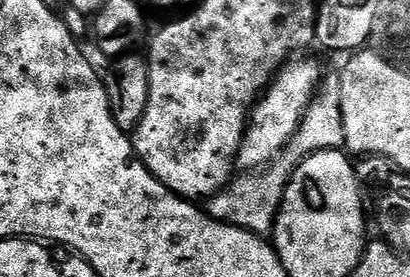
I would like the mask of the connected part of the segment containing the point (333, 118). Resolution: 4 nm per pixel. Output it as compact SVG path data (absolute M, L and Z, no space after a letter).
M330 72L323 78L322 86L318 94L314 96L296 137L288 143L281 153L273 160L269 167L262 172L235 178L225 191L221 191L207 200L205 212L211 219L219 223L232 224L234 227L243 228L254 235L263 237L273 232L274 223L278 211L282 207L282 201L286 187L294 176L296 168L309 156L318 151L339 150L345 146L343 141L344 127L342 106L340 105L340 89L342 88L341 76Z

